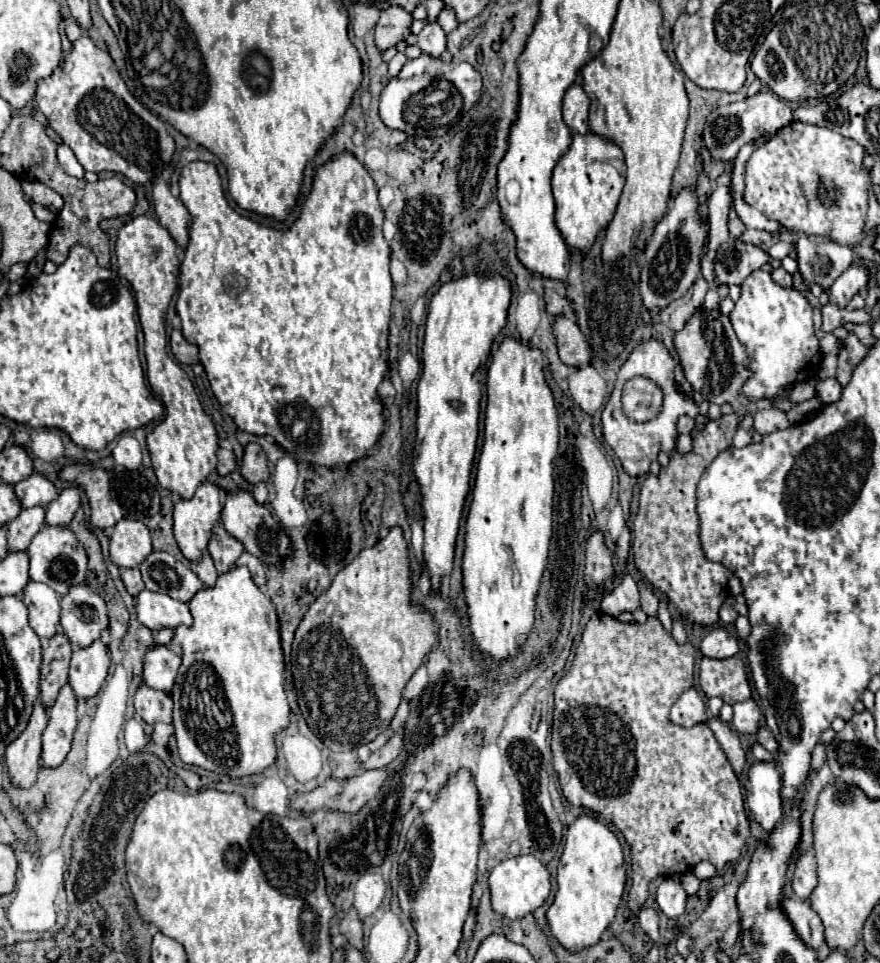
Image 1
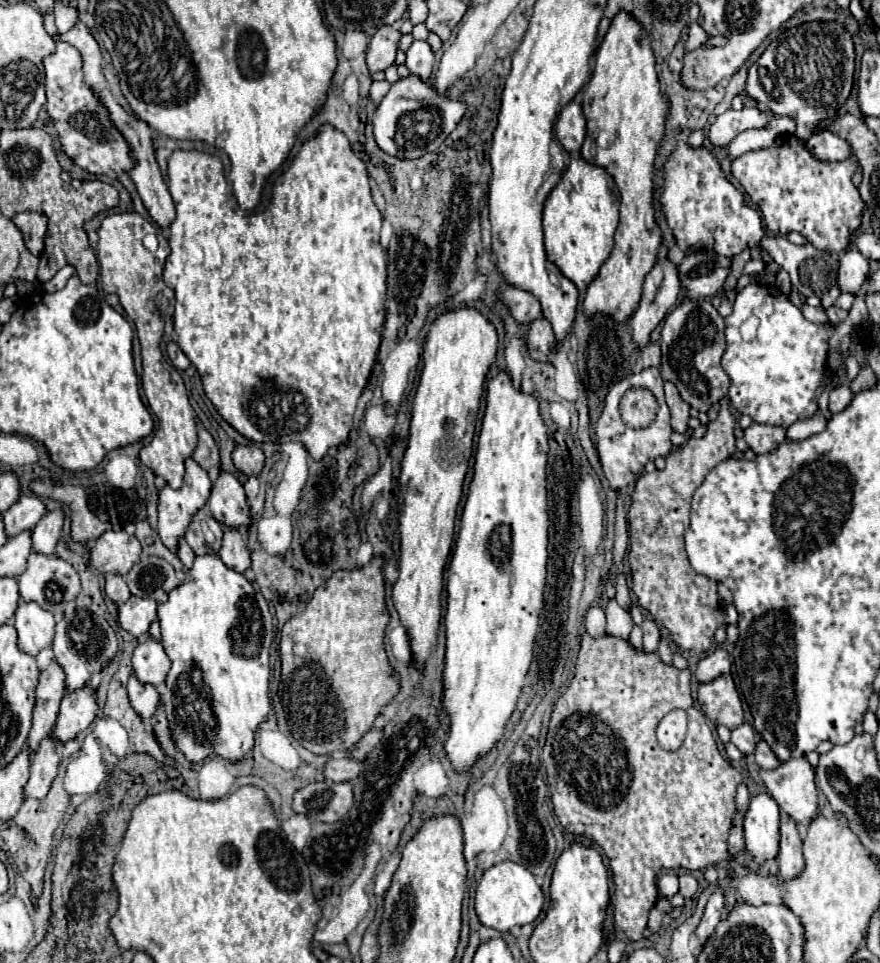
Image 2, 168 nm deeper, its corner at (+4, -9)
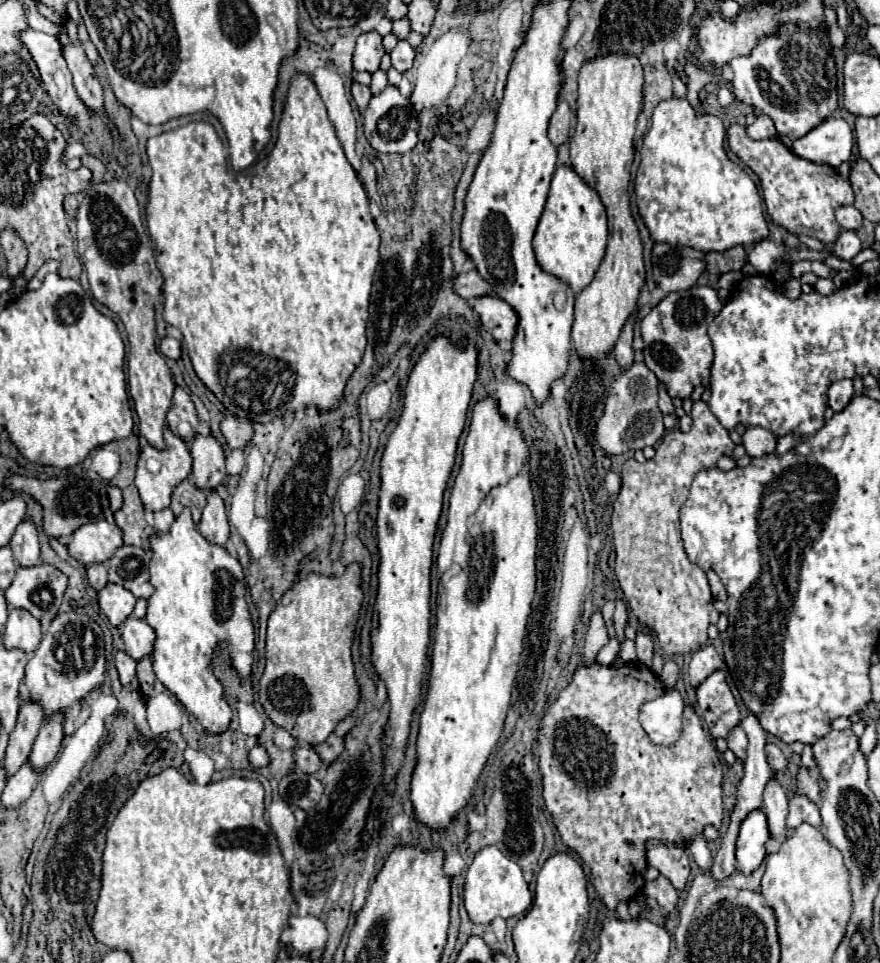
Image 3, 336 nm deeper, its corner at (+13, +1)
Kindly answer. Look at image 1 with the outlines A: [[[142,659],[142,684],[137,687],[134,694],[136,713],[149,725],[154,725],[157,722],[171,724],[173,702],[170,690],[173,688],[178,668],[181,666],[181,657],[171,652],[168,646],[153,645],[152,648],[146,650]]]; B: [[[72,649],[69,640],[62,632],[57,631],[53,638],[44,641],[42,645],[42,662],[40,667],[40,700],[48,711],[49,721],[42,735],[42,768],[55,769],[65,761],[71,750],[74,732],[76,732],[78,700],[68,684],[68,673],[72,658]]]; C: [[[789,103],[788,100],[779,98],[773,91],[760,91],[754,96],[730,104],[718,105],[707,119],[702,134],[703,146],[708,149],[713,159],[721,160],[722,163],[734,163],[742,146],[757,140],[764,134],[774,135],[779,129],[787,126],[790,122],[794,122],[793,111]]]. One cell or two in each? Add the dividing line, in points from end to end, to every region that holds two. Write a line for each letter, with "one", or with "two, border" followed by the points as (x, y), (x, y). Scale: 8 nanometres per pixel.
A: two, border (142, 683), (144, 682), (155, 689), (169, 692)
B: two, border (67, 684), (58, 692), (54, 702), (46, 709)
C: one

